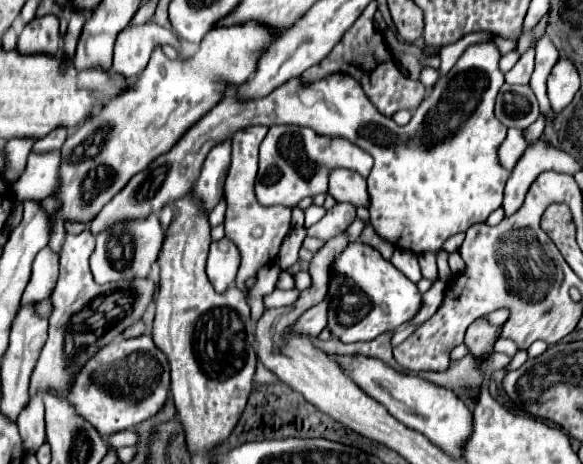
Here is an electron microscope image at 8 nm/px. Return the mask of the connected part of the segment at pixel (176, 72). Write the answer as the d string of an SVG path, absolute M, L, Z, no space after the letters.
M245 22L237 26L227 28L215 28L211 30L203 40L201 48L195 56L187 60L169 60L161 48L157 48L143 70L141 76L137 76L129 88L109 100L105 108L91 120L87 120L83 126L79 126L75 132L71 132L61 148L61 164L59 164L59 186L55 190L55 198L61 202L61 208L49 214L51 222L51 234L49 234L49 248L59 256L63 250L63 242L67 236L67 224L69 222L85 222L89 224L99 210L141 170L145 170L157 156L165 154L183 134L187 128L191 128L207 110L211 110L219 102L219 90L227 84L243 84L247 78L255 72L257 60L261 58L261 52L269 48L271 30L267 26L261 26L259 22Z

